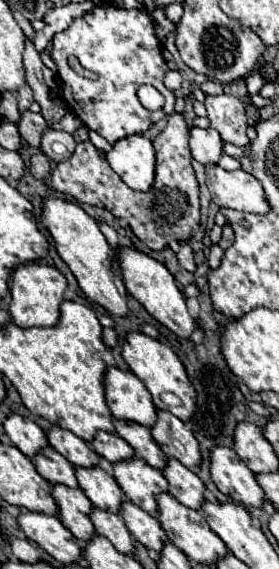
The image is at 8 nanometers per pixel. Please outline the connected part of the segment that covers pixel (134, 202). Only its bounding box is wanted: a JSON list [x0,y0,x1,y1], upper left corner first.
[52,112,200,250]

